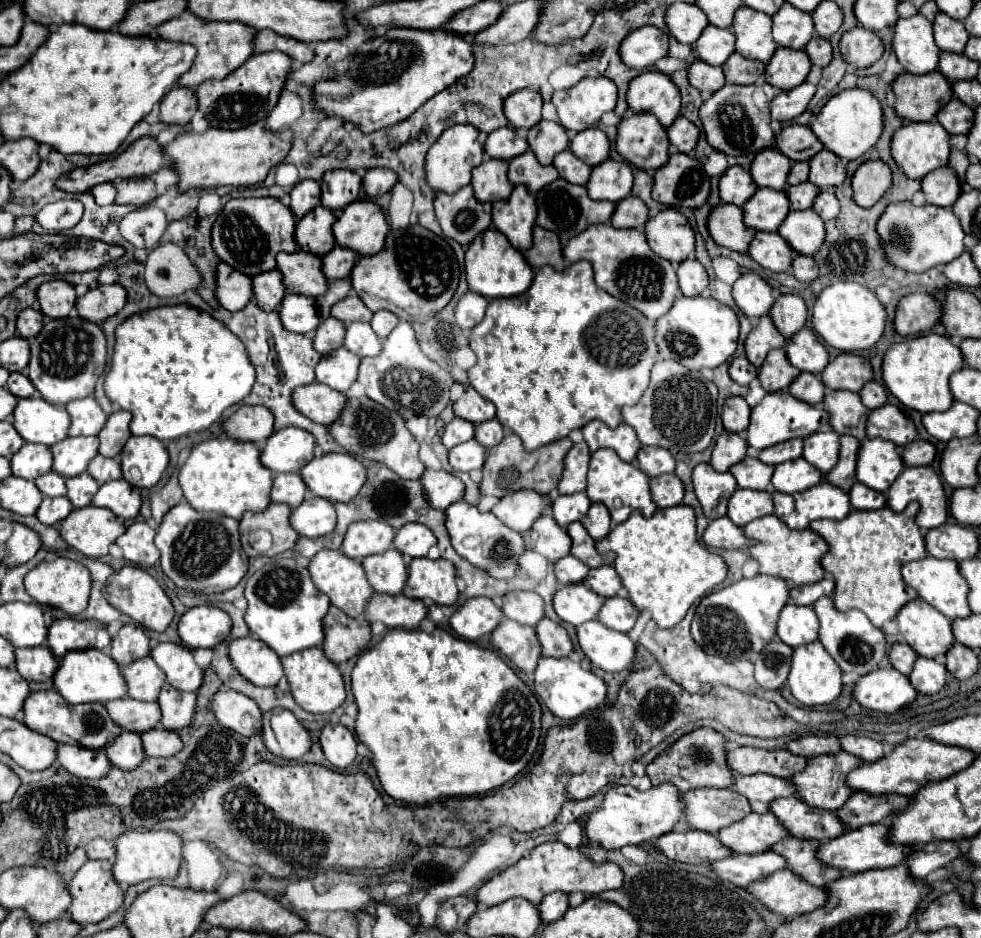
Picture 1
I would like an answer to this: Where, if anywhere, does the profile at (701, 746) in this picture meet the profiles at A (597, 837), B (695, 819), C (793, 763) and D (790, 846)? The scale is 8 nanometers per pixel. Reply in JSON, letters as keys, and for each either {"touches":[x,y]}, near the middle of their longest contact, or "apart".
{"A":{"touches":[667,783]},"B":{"touches":[704,787]},"C":{"touches":[728,765]},"D":"apart"}

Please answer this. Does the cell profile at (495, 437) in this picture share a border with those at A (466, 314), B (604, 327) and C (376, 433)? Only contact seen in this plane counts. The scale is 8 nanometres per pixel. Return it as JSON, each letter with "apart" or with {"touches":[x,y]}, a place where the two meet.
{"A":"apart","B":{"touches":[501,424]},"C":"apart"}

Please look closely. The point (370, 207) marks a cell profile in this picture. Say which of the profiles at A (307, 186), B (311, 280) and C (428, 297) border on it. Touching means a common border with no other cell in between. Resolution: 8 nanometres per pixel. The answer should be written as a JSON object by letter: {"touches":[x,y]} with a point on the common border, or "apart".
{"A":"apart","B":"apart","C":{"touches":[380,249]}}

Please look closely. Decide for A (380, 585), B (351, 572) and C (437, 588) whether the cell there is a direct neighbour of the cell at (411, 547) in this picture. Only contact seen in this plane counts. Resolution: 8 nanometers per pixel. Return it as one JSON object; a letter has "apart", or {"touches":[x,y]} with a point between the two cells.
{"A":{"touches":[401,553]},"B":"apart","C":{"touches":[417,557]}}

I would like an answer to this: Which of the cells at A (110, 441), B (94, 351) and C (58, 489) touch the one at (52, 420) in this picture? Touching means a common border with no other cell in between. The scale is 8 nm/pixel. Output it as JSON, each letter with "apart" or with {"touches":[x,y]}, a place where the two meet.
{"A":"apart","B":{"touches":[49,402]},"C":"apart"}

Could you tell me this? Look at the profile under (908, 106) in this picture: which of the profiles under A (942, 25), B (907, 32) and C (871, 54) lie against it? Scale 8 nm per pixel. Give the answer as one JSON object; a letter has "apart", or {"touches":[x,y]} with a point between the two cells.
{"A":"apart","B":{"touches":[920,74]},"C":"apart"}

